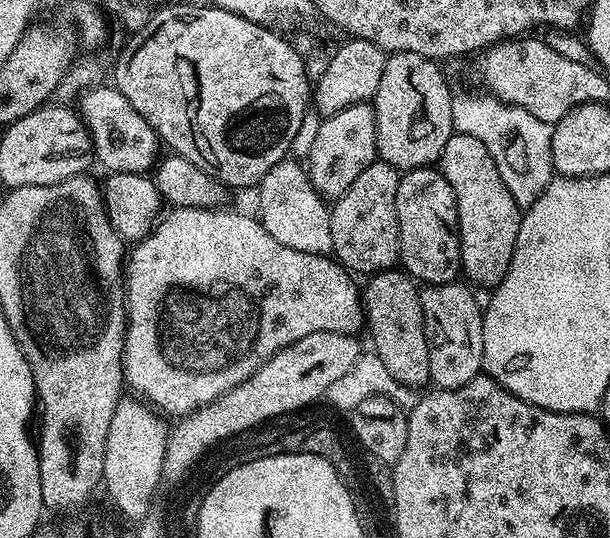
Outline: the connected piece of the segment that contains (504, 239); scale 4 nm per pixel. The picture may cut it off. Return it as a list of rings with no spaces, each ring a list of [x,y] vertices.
[[[452,133],[437,166],[443,171],[445,180],[449,180],[457,200],[462,273],[468,274],[475,286],[494,288],[499,285],[505,272],[509,272],[519,231],[521,207],[513,200],[509,188],[505,188],[505,180],[501,180],[501,172],[497,172],[497,164],[493,156],[489,156],[489,148],[485,148],[485,144],[474,136]]]

